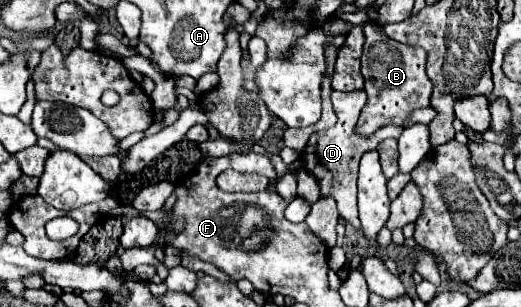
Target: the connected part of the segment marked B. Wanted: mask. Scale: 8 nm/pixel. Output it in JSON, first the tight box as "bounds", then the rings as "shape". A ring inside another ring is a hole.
{"bounds":[358,22,432,134],"shape":[[[368,22],[364,26],[364,50],[362,50],[362,76],[368,102],[362,108],[358,130],[360,134],[372,134],[372,130],[386,124],[402,124],[416,108],[426,108],[432,94],[432,82],[426,76],[426,52],[416,46],[400,44],[392,38],[384,38],[380,28]]]}

